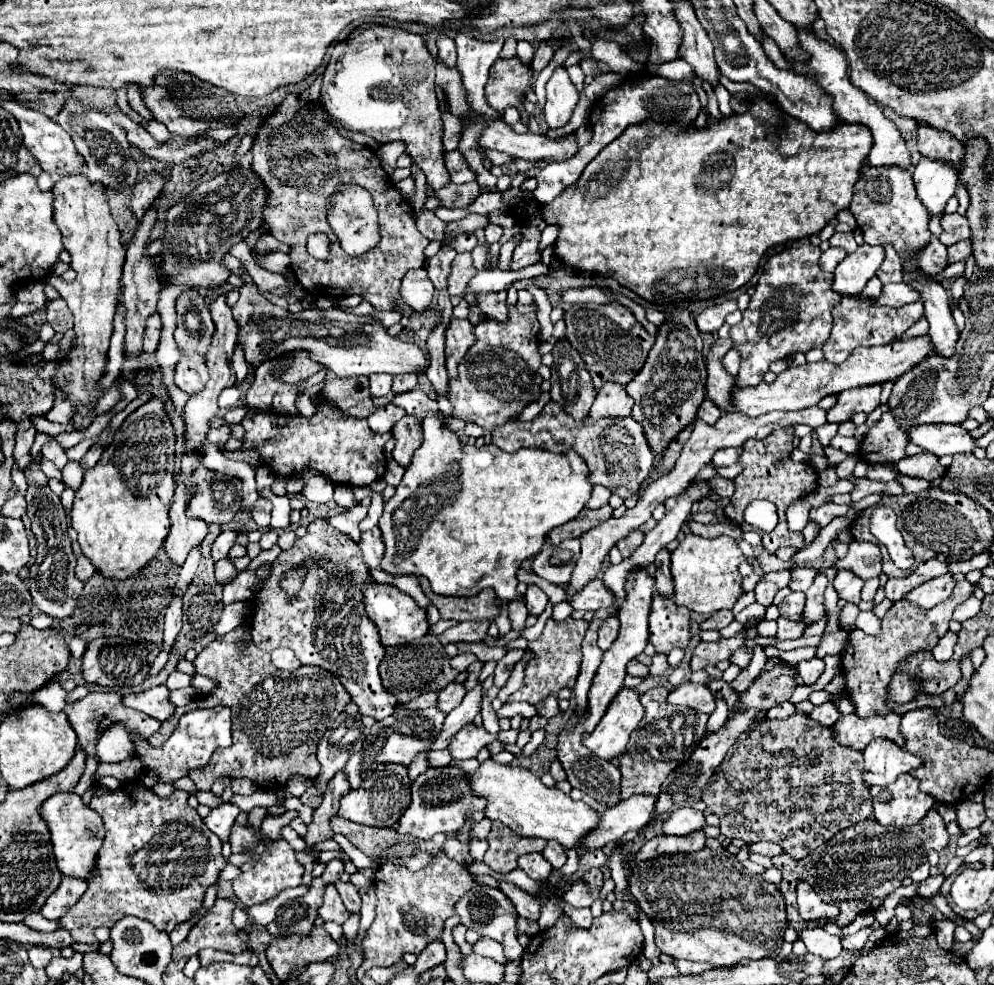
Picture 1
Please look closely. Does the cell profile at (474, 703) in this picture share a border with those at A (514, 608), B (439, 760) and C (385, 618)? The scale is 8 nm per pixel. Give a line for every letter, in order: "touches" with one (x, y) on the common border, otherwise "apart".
A: apart
B: touches (439, 749)
C: apart

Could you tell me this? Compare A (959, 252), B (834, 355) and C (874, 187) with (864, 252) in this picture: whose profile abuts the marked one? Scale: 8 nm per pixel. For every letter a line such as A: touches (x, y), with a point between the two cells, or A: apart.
A: apart
B: touches (850, 295)
C: touches (874, 244)

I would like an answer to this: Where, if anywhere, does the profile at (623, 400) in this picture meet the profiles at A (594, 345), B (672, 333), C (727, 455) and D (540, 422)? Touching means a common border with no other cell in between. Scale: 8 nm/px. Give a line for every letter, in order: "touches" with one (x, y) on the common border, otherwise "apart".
A: touches (611, 380)
B: touches (631, 398)
C: apart
D: touches (608, 416)

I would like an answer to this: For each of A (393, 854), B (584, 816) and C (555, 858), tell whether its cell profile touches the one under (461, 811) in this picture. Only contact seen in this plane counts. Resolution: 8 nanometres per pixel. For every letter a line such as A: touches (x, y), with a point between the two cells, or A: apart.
A: touches (420, 837)
B: touches (476, 794)
C: apart

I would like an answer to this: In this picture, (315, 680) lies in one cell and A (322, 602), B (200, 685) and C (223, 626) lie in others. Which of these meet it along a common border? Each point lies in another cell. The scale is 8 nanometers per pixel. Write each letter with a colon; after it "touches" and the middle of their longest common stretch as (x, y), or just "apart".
A: touches (332, 675)
B: touches (208, 677)
C: touches (229, 631)

